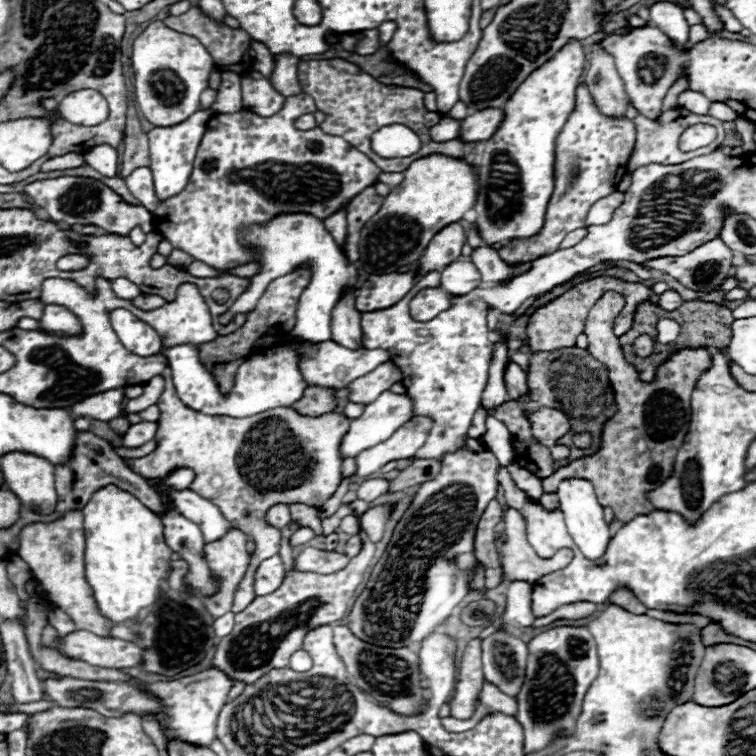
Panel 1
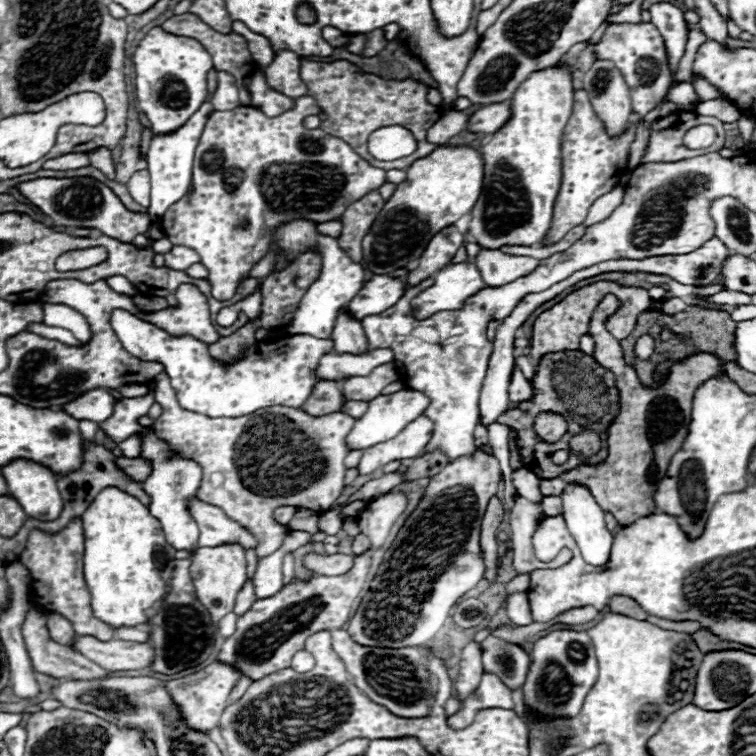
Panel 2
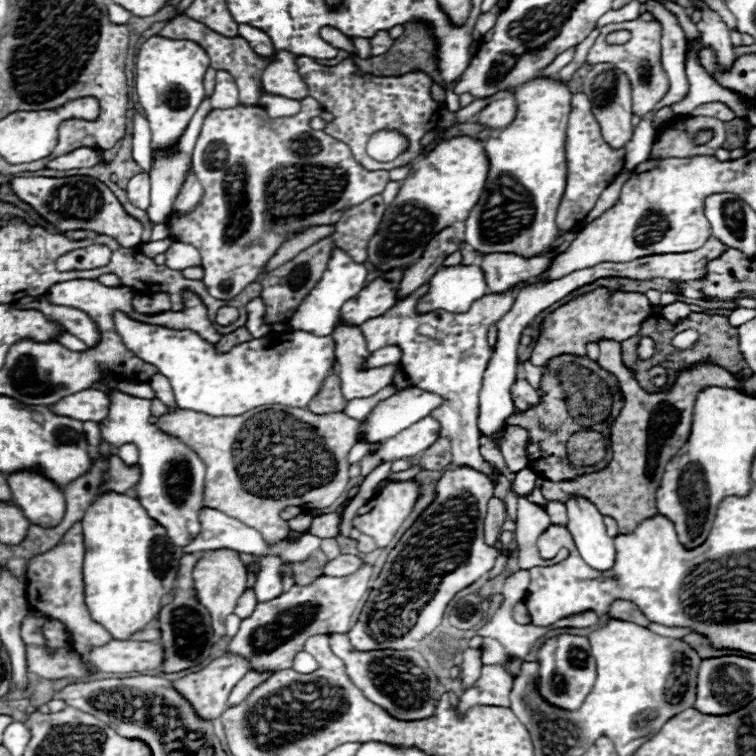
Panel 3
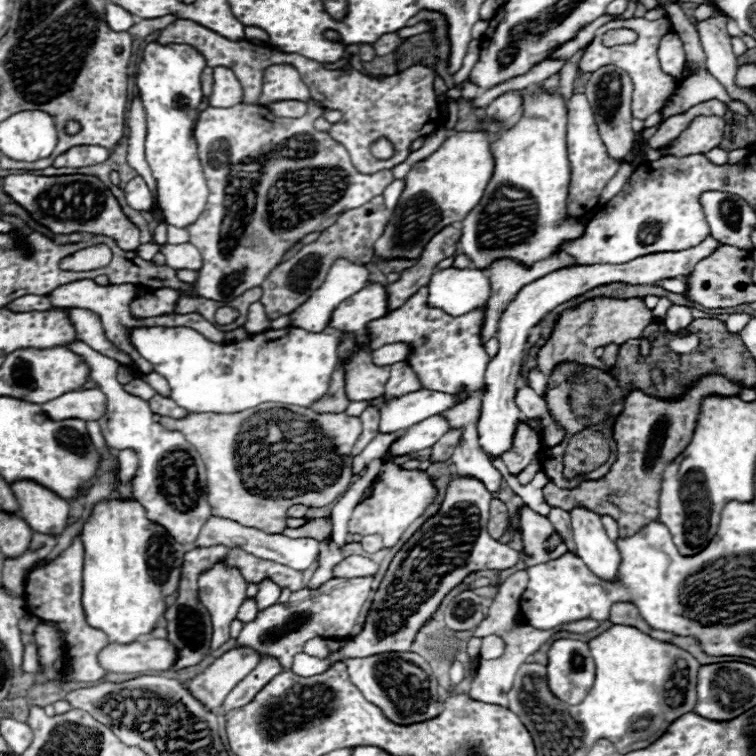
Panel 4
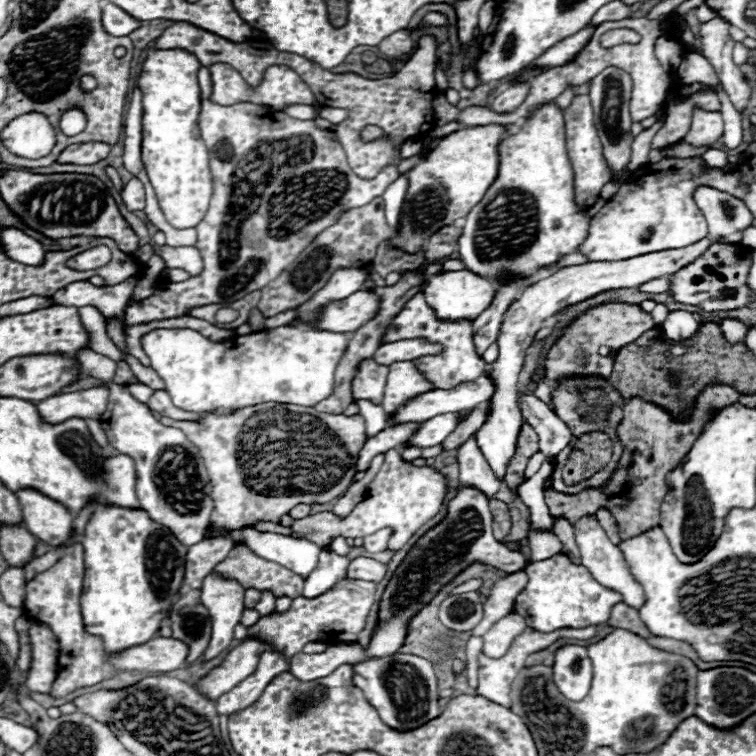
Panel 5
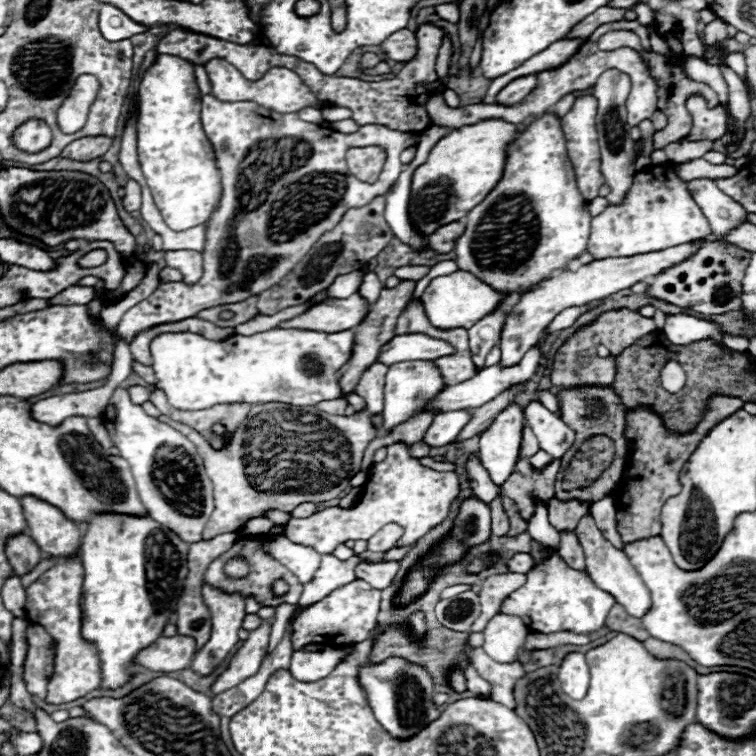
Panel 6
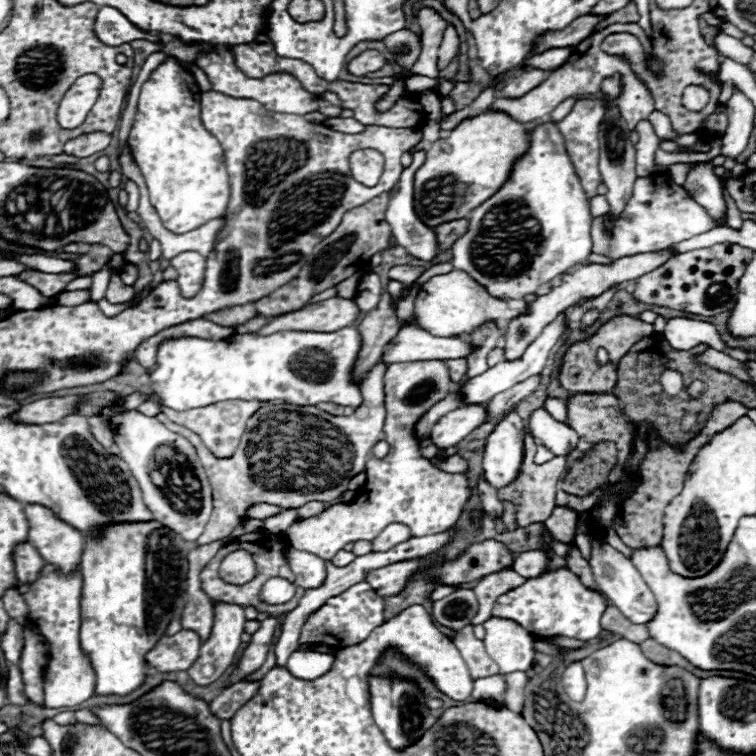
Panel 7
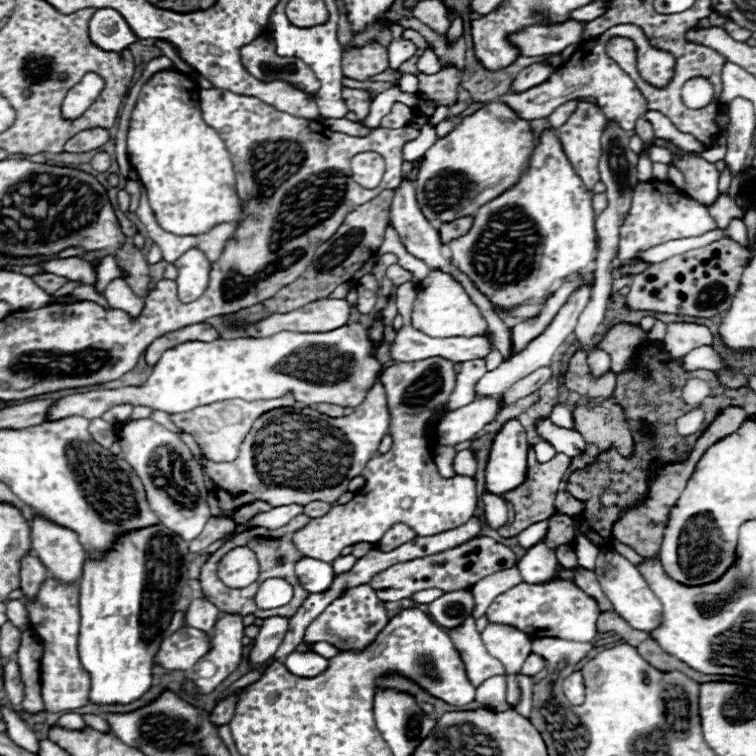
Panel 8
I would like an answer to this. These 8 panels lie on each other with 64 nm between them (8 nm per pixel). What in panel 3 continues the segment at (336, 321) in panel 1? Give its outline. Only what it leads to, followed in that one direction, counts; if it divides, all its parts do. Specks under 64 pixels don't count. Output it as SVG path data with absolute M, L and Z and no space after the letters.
M338 324L334 334L332 334L334 342L336 342L336 374L342 380L342 392L346 400L354 400L354 398L368 398L374 396L378 390L382 390L384 386L388 386L392 382L392 376L396 371L394 364L376 368L376 370L362 370L360 366L364 364L364 360L370 356L370 352L366 350L366 340L362 336L362 330L358 326L346 326L346 324Z

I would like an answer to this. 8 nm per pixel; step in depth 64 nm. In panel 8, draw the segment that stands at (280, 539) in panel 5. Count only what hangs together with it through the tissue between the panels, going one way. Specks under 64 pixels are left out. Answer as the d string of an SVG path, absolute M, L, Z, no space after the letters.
M304 556L300 562L296 562L296 574L304 590L318 594L332 586L334 582L334 570L328 562L320 562L316 558Z

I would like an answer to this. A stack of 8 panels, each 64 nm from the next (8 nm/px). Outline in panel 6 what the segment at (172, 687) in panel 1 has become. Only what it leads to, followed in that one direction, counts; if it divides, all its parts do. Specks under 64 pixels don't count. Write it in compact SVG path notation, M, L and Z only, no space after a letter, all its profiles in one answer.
M264 620L260 628L250 632L248 640L244 640L242 648L232 656L228 668L212 684L214 694L220 694L232 686L238 686L242 680L250 678L252 674L256 674L260 670L260 664L266 656L270 630L272 630L272 622Z

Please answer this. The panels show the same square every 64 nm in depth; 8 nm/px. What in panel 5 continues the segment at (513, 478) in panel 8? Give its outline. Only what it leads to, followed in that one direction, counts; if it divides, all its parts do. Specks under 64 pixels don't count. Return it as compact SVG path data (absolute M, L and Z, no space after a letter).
M702 238L700 242L692 246L684 246L680 250L662 250L662 252L652 252L652 254L642 254L640 258L630 258L630 260L620 260L620 262L586 262L580 266L566 266L560 268L556 274L538 280L536 284L524 288L522 296L512 302L508 308L502 330L498 334L498 346L500 346L500 356L492 364L492 380L496 384L496 392L490 400L492 404L492 414L486 420L486 424L478 430L476 434L476 444L482 450L486 462L492 466L492 472L496 478L504 478L508 472L508 464L512 456L516 454L516 444L518 444L518 434L522 428L522 412L518 406L518 392L516 392L516 382L518 382L518 372L524 364L526 350L532 346L536 332L540 330L540 324L560 312L566 306L584 302L588 298L594 298L600 292L610 292L610 290L620 290L620 288L636 288L652 278L668 276L678 272L680 268L688 266L694 262L702 252L708 250L712 244L710 238Z

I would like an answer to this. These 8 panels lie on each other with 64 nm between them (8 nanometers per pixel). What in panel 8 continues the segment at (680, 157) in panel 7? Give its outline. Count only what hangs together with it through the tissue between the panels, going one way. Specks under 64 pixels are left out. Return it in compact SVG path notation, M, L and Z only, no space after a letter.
M656 144L648 146L646 156L648 156L650 162L664 162L664 164L670 164L670 162L672 162L672 154L670 154L666 148L660 148L660 146L656 146Z

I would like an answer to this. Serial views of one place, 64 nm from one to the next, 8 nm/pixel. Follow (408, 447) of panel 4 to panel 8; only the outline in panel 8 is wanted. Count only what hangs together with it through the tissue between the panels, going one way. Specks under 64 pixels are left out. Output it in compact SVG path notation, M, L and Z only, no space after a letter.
M478 398L458 410L448 412L436 430L436 444L456 446L478 434L502 410L500 398Z

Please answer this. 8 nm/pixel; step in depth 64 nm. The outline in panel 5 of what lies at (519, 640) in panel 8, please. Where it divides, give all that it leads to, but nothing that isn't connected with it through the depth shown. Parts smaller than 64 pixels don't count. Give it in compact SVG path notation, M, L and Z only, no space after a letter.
M511 614L496 622L496 626L492 626L492 630L488 630L488 634L484 634L484 646L482 652L488 658L502 658L512 642L516 640L516 636L521 634L526 628L524 618L518 614Z

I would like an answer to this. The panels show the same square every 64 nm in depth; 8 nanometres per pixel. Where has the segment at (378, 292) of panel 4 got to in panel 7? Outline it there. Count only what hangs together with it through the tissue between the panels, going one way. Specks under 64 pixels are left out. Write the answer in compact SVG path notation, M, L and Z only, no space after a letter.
M330 298L324 302L308 304L302 310L274 316L256 334L268 336L280 330L302 330L302 332L334 332L350 326L358 316L358 306L354 300Z

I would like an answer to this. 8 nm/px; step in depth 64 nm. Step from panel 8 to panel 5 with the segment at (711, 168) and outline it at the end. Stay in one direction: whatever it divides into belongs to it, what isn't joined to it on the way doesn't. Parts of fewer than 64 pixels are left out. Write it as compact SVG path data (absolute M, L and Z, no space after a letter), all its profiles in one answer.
M698 186L694 200L708 222L712 242L740 244L742 230L750 226L754 218L742 200L710 186Z

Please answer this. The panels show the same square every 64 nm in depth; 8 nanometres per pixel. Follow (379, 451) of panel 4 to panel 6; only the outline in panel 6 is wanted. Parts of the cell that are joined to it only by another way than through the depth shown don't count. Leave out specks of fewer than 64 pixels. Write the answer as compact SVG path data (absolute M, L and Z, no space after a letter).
M422 412L422 414L414 416L412 420L408 420L406 424L394 428L392 434L386 434L386 436L378 436L378 438L374 438L374 440L368 444L366 452L364 452L362 472L368 472L368 468L372 466L372 454L374 454L376 448L380 448L380 446L388 446L388 444L392 444L392 442L406 442L406 444L420 442L422 436L426 434L428 426L432 424L432 420L434 420L436 414L440 414L440 412Z

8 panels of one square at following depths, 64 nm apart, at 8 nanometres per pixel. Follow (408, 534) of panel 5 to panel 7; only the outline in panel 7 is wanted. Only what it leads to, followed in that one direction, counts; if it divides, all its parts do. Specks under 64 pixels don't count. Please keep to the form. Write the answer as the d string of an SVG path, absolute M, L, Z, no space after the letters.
M402 362L392 364L384 376L386 422L384 436L390 442L388 456L366 462L366 484L356 492L350 504L334 504L322 514L294 522L286 530L288 542L296 550L308 550L324 560L332 560L348 542L374 540L388 524L400 522L412 530L412 538L438 534L452 528L466 510L472 496L470 482L464 474L444 474L422 458L420 442L414 434L416 422L440 400L448 396L454 382L444 362Z

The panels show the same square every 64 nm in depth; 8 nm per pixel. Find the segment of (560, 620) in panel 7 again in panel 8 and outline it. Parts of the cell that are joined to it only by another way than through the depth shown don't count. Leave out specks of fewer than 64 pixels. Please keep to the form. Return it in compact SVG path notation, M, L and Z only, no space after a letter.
M566 580L548 584L526 584L514 586L500 594L488 608L488 620L492 624L514 626L530 638L552 636L572 642L592 642L596 636L596 620L600 616L596 600L586 596L578 586Z

